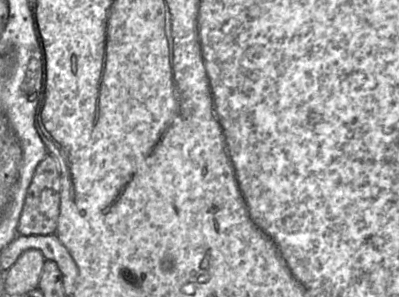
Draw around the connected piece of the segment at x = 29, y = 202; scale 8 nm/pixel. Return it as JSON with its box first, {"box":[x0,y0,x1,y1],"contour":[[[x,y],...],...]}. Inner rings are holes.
{"box":[18,154,61,234],"contour":[[[48,154],[36,167],[18,222],[18,234],[55,234],[60,214],[61,177],[57,161]]]}

